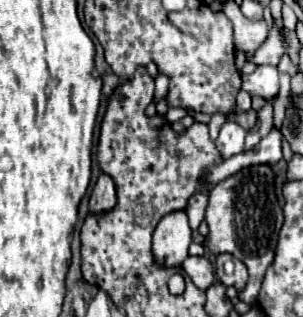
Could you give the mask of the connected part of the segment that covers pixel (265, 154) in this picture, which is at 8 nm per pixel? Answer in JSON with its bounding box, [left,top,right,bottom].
[208,127,282,183]

